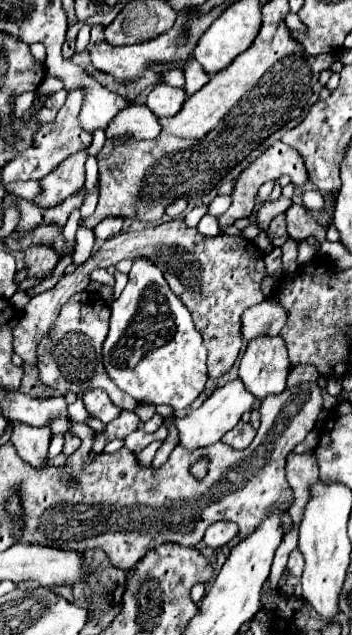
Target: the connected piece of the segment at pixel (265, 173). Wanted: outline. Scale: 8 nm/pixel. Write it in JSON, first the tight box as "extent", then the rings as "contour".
{"extent":[219,142,307,232],"contour":[[[275,142],[271,148],[267,148],[267,152],[263,152],[263,156],[259,156],[247,170],[241,172],[241,176],[235,180],[235,188],[233,188],[233,204],[231,208],[219,218],[219,226],[221,226],[221,232],[225,226],[233,224],[237,218],[247,218],[251,212],[253,212],[253,202],[255,202],[255,194],[259,190],[259,186],[267,180],[275,180],[279,178],[281,174],[287,174],[291,178],[291,182],[295,186],[303,186],[307,182],[307,170],[305,170],[305,164],[303,164],[303,158],[295,152],[295,148],[283,144],[283,142]]]}

